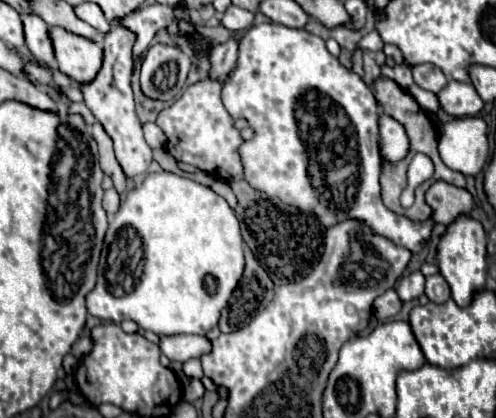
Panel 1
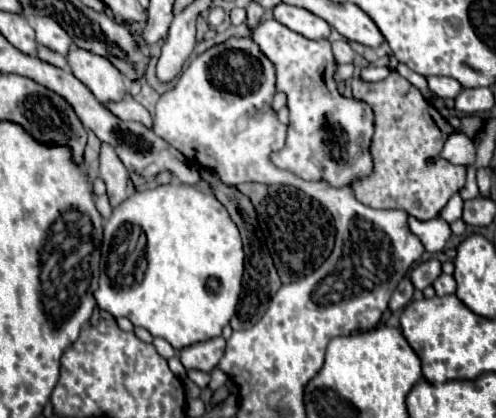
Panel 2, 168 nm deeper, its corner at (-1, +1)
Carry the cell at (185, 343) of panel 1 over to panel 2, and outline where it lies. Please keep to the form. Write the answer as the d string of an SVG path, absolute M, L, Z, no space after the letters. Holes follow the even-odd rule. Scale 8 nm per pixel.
M217 336L207 342L199 342L181 350L181 362L187 370L195 368L201 372L211 372L217 368L221 356L225 352L225 338Z

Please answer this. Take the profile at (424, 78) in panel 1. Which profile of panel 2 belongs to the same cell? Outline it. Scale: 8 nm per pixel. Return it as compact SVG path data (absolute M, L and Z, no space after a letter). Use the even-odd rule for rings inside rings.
M429 76L427 82L429 88L441 98L457 98L457 94L461 94L463 90L463 86L455 78L447 78L447 76Z

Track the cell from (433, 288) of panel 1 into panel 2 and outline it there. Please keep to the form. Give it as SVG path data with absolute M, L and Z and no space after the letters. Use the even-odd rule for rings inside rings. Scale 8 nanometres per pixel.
M441 274L435 282L433 282L437 296L445 296L445 294L455 294L455 278L449 274Z

